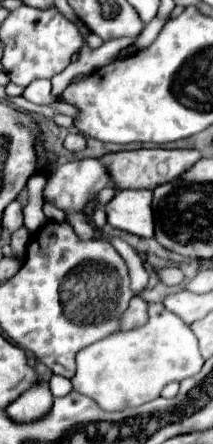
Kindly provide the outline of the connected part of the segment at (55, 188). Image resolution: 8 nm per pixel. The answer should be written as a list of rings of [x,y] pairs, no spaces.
[[[74,160],[56,166],[42,190],[42,200],[52,202],[60,210],[84,210],[84,206],[94,200],[96,192],[110,184],[106,168],[94,160]]]

